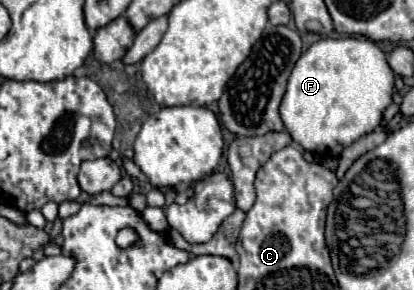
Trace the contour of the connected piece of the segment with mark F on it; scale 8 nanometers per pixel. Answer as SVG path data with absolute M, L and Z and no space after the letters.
M328 37L310 45L296 61L280 105L280 115L286 131L298 145L312 153L328 153L336 157L344 147L352 145L362 135L372 133L380 125L382 111L392 103L392 93L394 71L388 67L384 51L374 41L360 41L356 37Z

